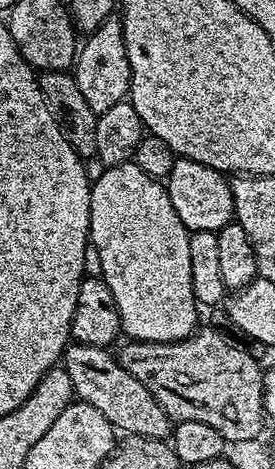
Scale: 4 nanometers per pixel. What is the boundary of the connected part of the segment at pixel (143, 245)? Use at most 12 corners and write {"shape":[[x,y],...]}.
{"shape":[[133,161],[90,189],[125,338],[193,335],[190,232]]}

